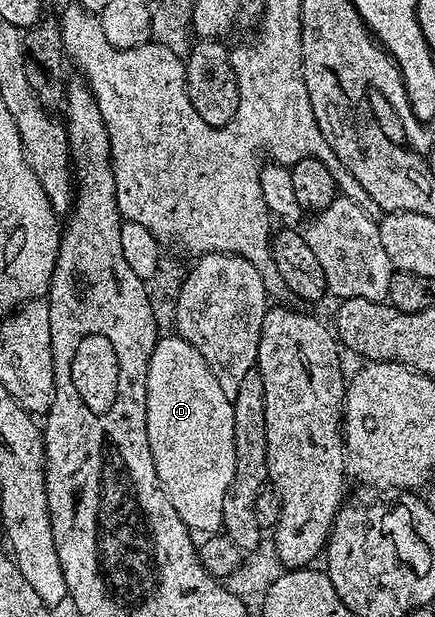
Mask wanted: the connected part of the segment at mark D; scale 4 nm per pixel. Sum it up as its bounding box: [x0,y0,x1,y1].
[146,336,236,536]

